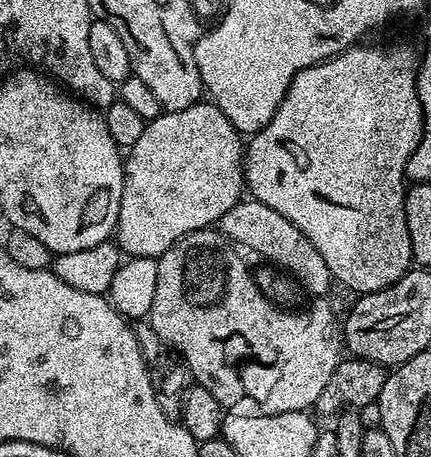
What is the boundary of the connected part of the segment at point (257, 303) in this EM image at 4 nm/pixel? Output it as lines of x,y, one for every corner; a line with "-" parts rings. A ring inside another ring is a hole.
210,228
207,230
192,230
187,236
183,236
167,252
163,252
161,257
156,259
158,266
158,280
155,281
155,298
152,301
150,312
147,317
148,325
153,327
155,332
159,332
161,341
166,346
172,348
178,355
181,354
184,365
191,375
192,381
196,385
207,388
215,400
226,408
233,408
236,402
241,402
244,398
250,398
254,402
258,411
267,414
282,414
283,412
295,412
296,410
308,411
316,407
319,396
323,388
327,388
327,380
331,380
331,372
335,372
338,362
343,358
343,342
339,337
339,318
333,315
331,307
325,303
325,300
317,300
310,310
295,310
297,308
282,308
280,305
272,302
256,286
254,271
245,267
245,262
236,254
234,243
230,242
220,229

